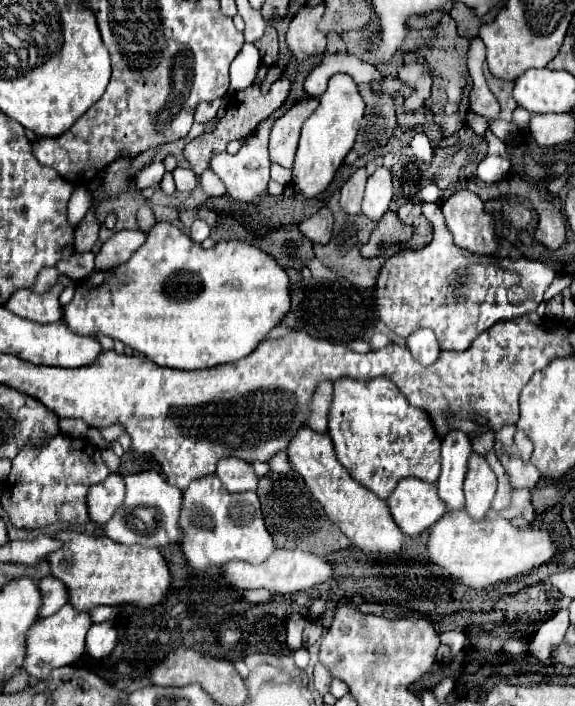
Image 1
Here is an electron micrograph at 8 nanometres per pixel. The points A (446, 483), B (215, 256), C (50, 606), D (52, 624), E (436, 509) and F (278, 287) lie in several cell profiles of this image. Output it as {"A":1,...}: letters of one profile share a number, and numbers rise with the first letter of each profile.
{"A":1,"B":2,"C":3,"D":4,"E":5,"F":2}

